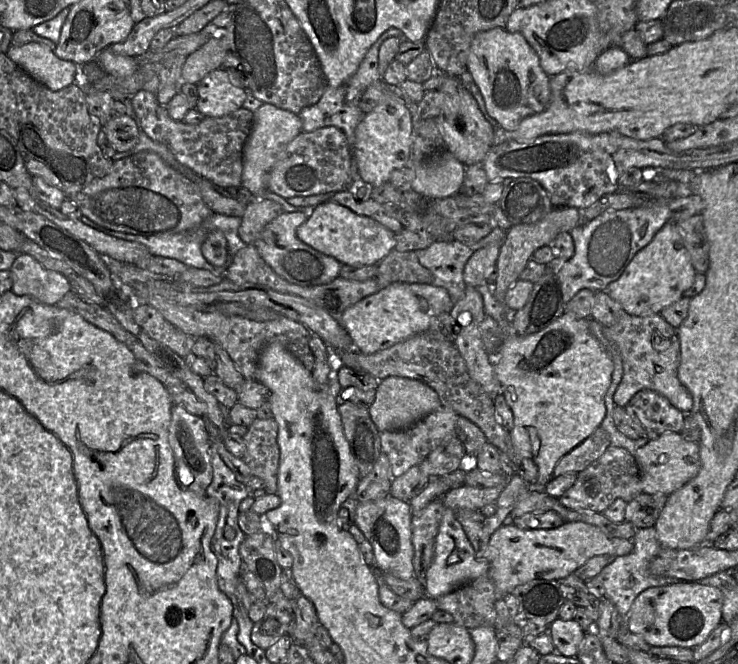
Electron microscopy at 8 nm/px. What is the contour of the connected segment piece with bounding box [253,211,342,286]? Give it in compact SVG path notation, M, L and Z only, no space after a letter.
M283 212L265 226L253 245L262 259L282 278L300 286L318 286L327 284L340 276L341 263L332 256L321 253L312 246L301 241L296 234L297 228L308 219L303 212Z

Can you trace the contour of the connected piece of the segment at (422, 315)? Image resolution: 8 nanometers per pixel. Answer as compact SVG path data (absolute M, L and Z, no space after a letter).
M394 282L349 306L340 315L339 322L350 335L357 351L372 354L426 332L432 320L443 312L450 313L453 305L444 287Z

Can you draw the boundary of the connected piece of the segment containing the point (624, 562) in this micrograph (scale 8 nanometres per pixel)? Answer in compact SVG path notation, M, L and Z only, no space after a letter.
M654 526L649 528L638 529L636 534L632 538L632 542L633 542L633 550L631 553L627 555L617 556L614 559L614 561L608 564L607 566L605 566L604 569L598 575L606 591L605 597L609 598L613 602L619 615L623 618L623 620L625 619L625 616L628 613L635 598L644 590L656 586L664 586L679 582L685 582L685 581L680 581L676 578L654 576L649 572L650 562L660 553L660 551L663 548L660 542L658 541L656 529L654 528Z

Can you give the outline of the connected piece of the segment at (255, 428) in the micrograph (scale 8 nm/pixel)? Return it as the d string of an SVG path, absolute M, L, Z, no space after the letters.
M258 417L248 426L243 436L246 450L242 459L251 475L263 480L264 491L268 494L277 493L280 459L277 437L278 424L275 419Z

